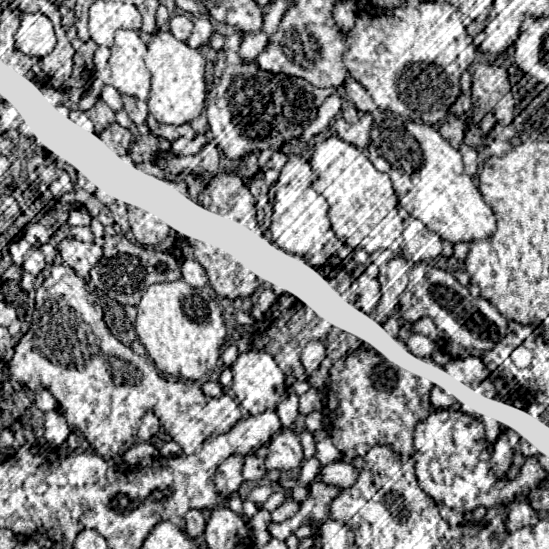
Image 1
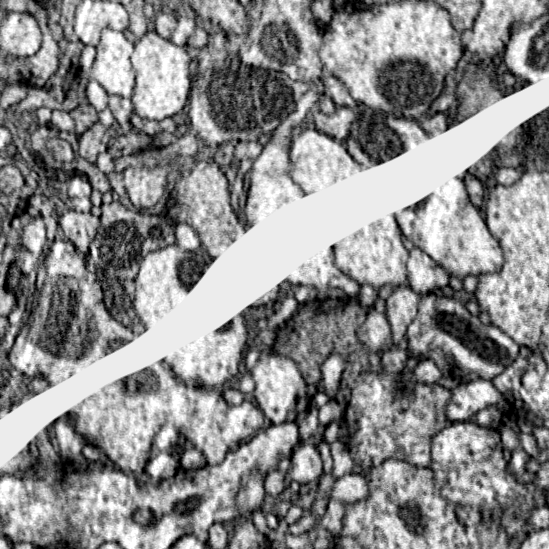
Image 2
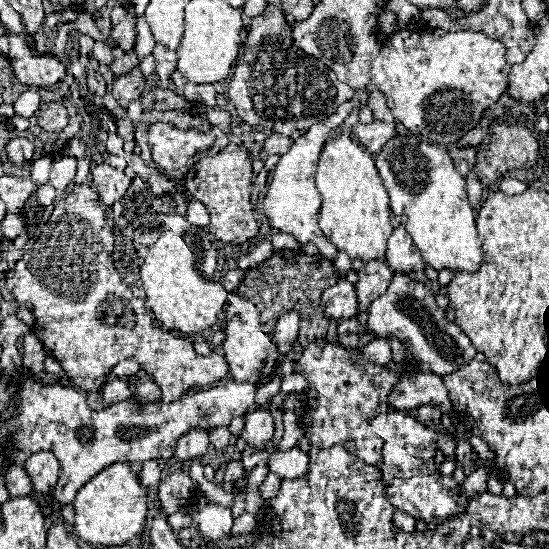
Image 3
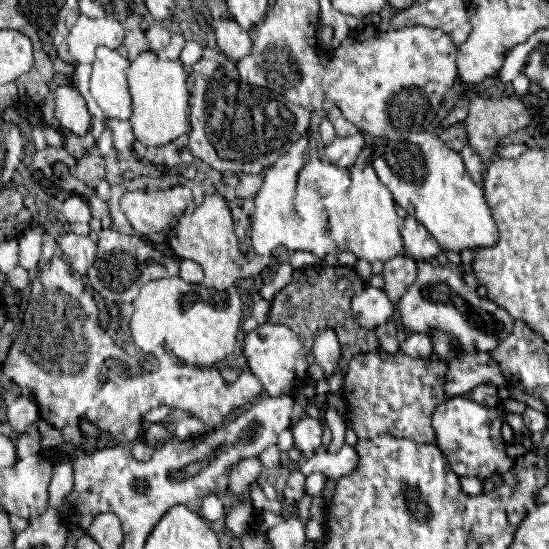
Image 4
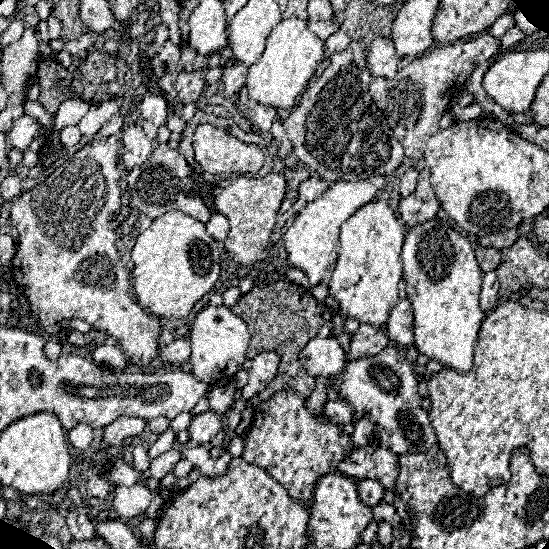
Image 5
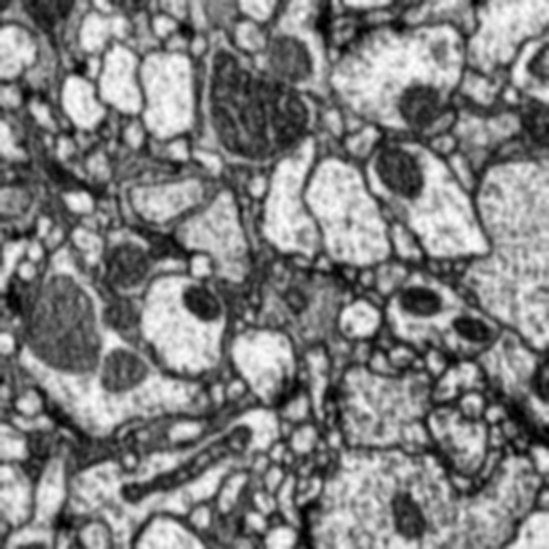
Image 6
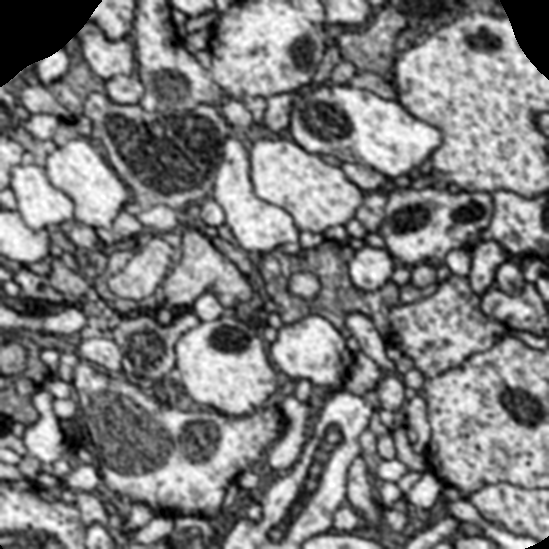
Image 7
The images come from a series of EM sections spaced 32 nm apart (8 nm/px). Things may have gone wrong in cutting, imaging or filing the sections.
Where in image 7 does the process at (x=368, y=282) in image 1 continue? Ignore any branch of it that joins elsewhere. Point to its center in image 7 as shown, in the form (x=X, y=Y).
(x=371, y=267)

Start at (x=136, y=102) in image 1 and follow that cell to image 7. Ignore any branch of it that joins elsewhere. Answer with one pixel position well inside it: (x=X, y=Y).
(x=82, y=235)

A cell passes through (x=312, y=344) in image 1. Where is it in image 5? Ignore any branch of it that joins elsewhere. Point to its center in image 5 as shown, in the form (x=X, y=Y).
(x=264, y=368)

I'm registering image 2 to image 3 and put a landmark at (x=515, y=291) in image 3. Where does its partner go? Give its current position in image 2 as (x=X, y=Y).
(x=542, y=281)

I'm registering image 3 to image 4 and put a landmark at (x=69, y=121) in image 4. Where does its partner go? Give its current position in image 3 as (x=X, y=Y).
(x=117, y=38)

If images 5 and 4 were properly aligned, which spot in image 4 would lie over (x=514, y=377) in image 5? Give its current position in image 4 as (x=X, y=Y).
(x=541, y=222)

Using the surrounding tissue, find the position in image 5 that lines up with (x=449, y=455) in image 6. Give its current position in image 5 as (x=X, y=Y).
(x=321, y=521)

